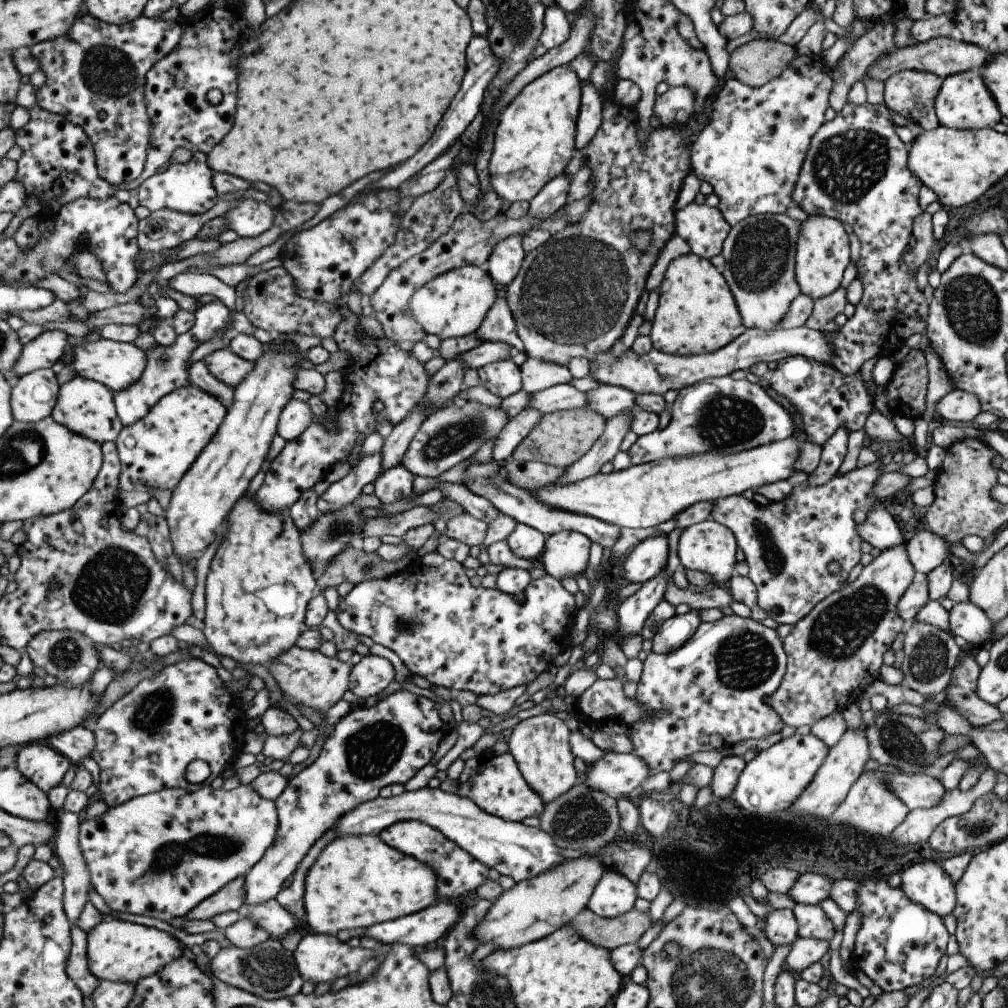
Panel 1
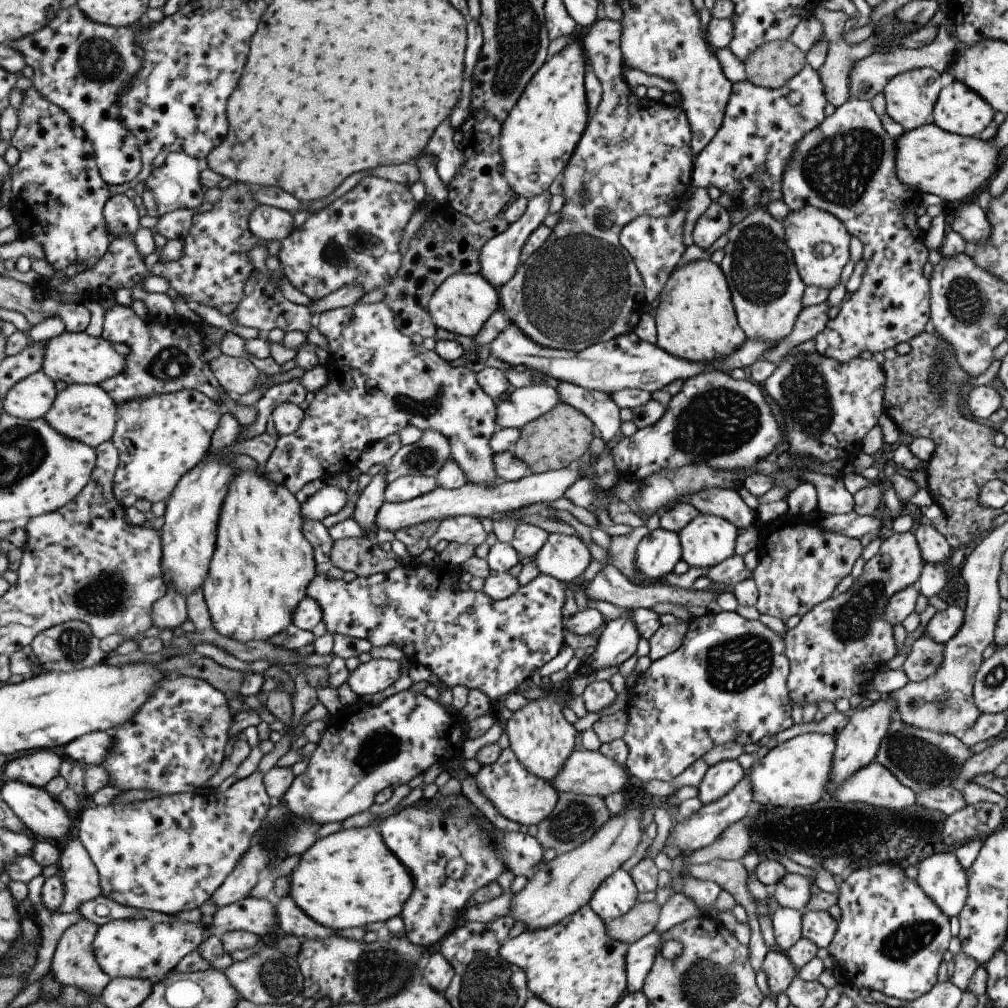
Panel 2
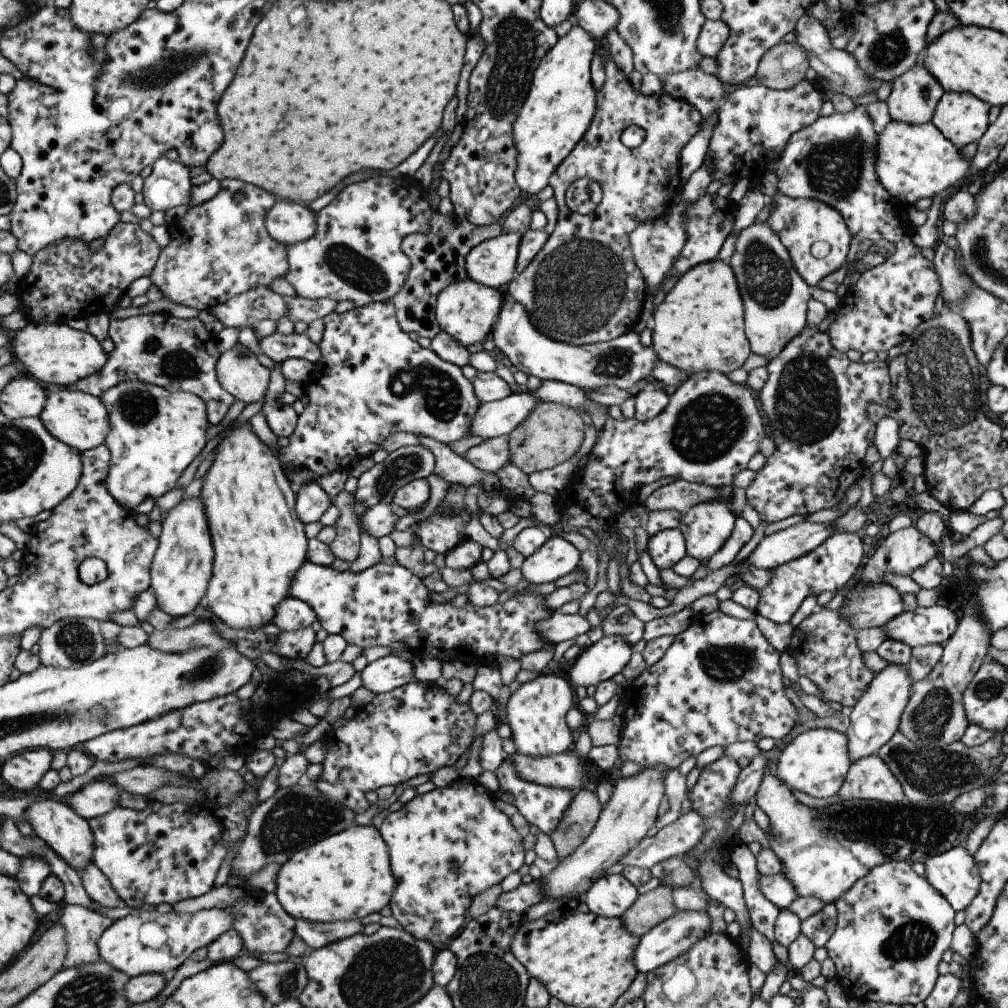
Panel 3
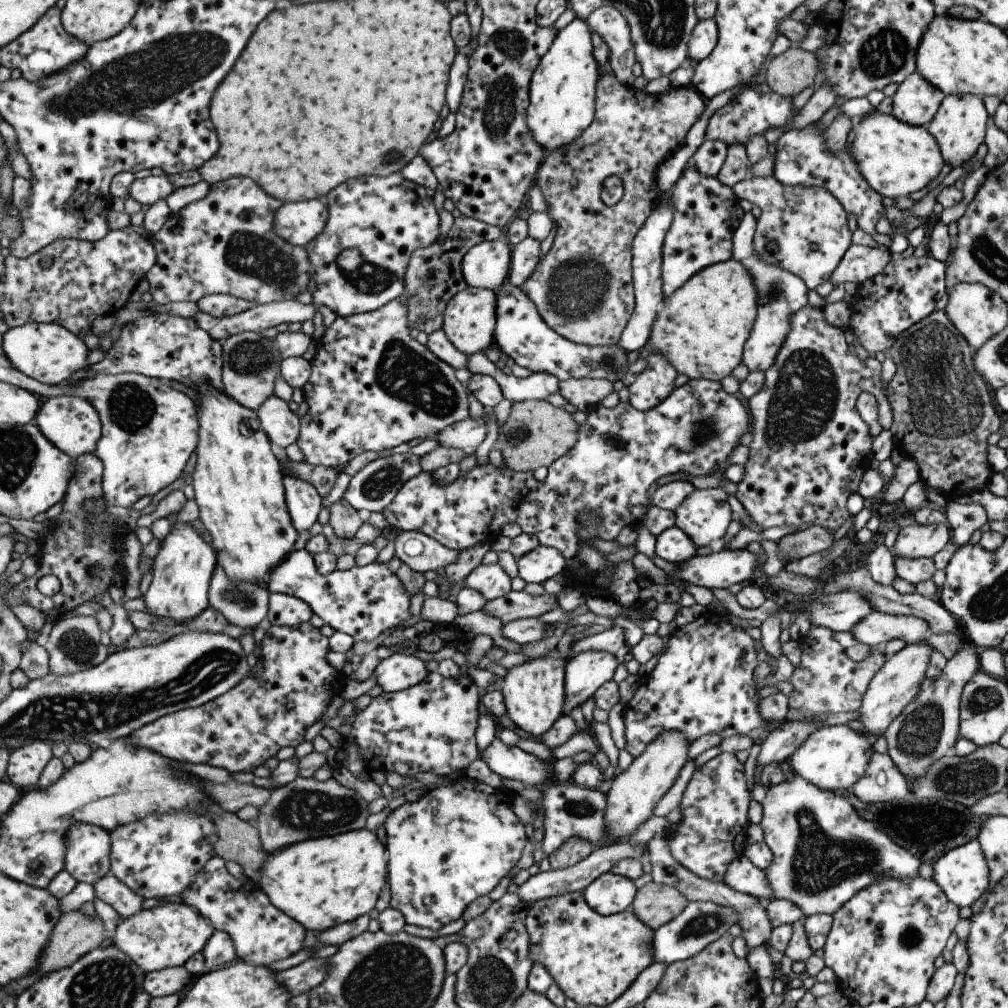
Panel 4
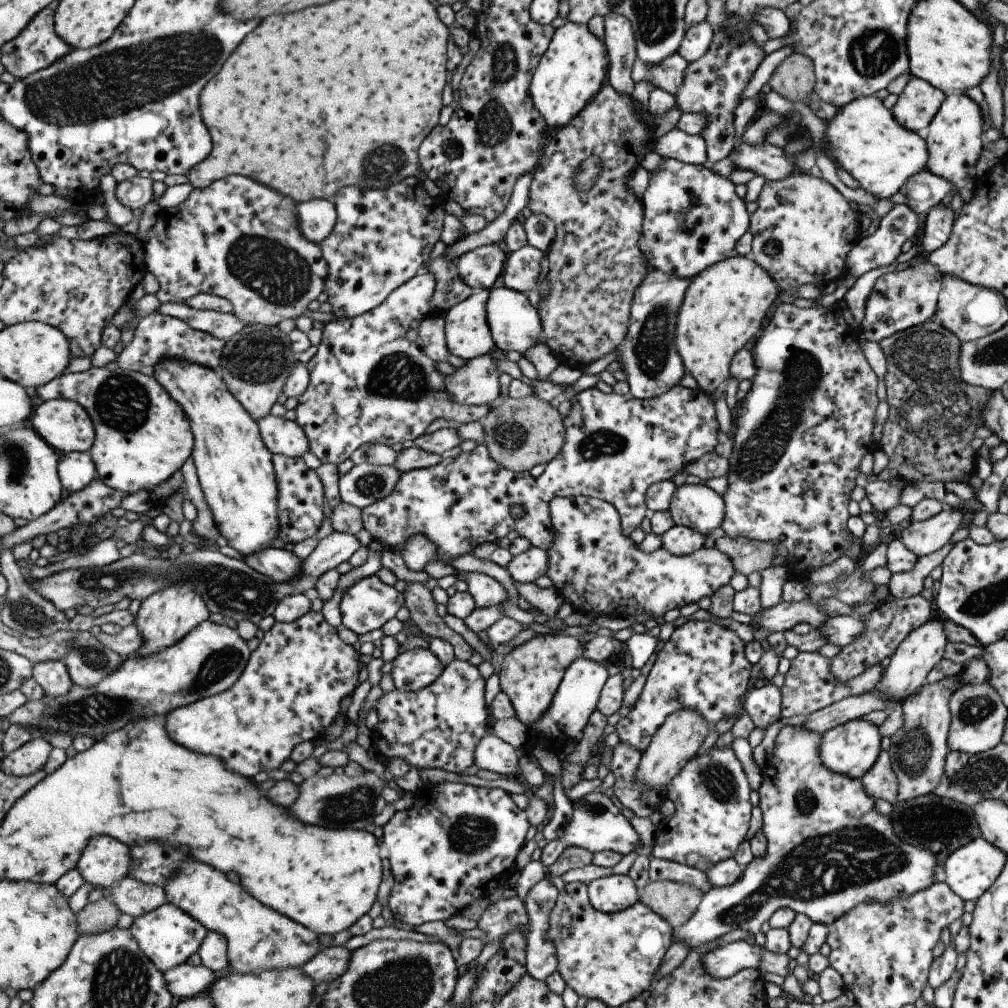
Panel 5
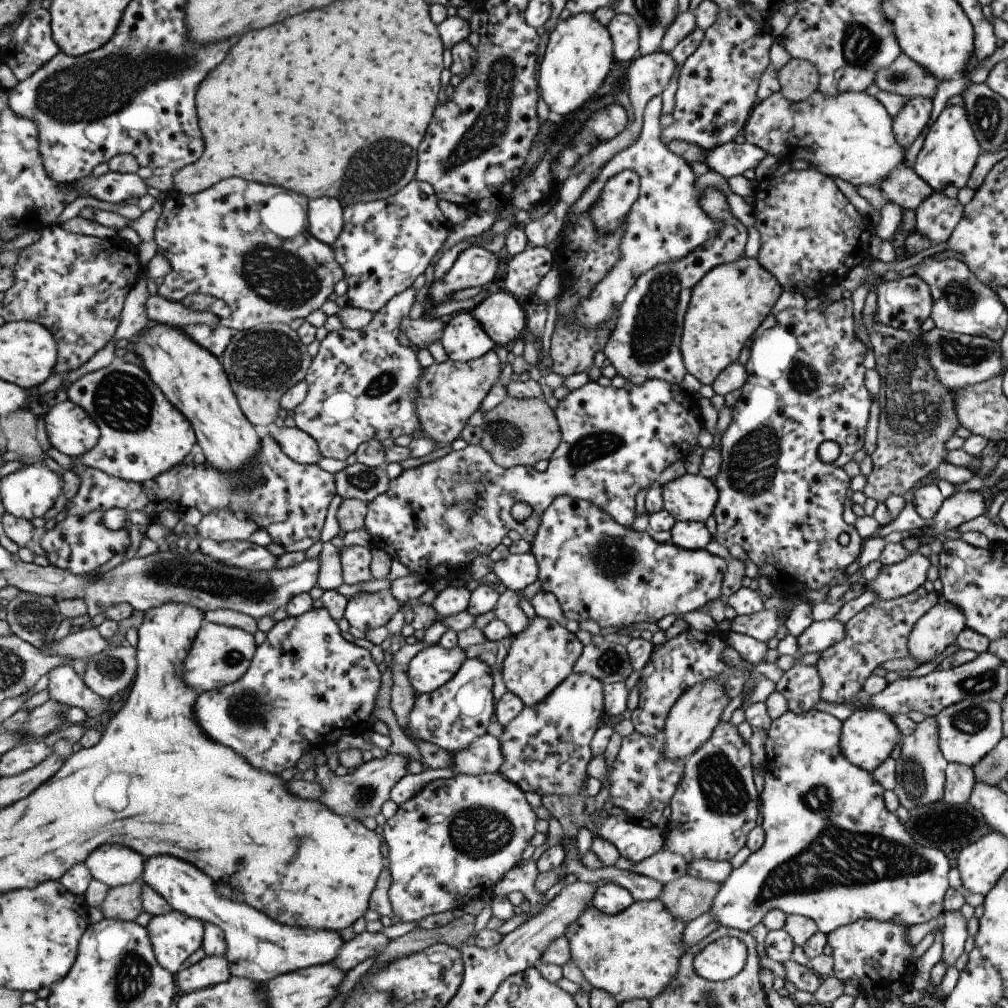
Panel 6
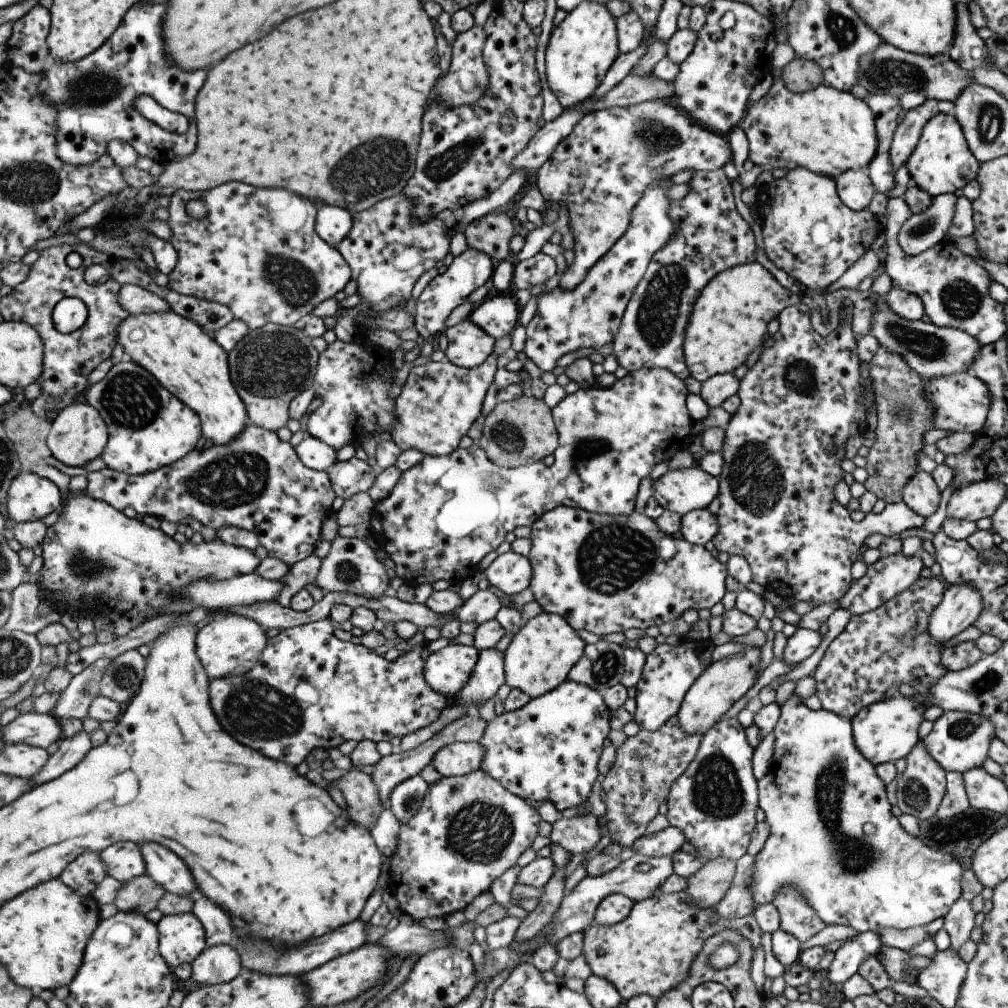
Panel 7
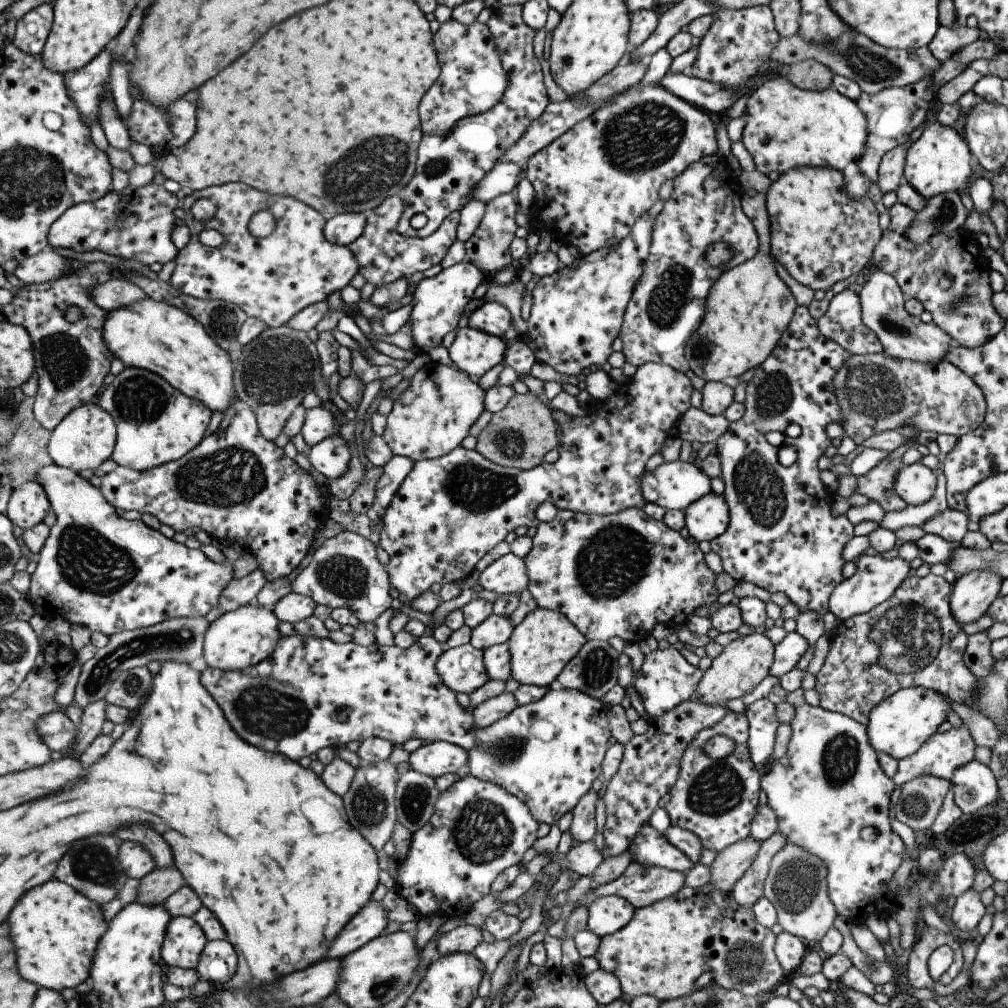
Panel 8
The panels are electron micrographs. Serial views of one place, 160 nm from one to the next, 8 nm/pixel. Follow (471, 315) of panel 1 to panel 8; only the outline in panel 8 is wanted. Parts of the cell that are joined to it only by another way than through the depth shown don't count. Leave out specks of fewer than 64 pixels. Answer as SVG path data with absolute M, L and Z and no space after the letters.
M465 326L456 332L447 353L459 371L480 378L501 363L506 346L503 338Z

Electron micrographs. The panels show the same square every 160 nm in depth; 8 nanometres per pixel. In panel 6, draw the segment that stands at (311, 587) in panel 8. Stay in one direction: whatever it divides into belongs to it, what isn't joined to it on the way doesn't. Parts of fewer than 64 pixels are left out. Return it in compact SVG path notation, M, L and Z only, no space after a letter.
M351 545L340 547L338 553L343 583L361 584L365 580L373 580L370 573L370 548Z

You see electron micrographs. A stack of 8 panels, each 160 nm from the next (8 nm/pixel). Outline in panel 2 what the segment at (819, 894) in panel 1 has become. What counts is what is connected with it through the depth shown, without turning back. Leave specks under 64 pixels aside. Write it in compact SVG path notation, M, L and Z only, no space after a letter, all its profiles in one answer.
M785 873L783 878L771 886L773 892L769 894L773 902L779 907L789 907L790 909L804 910L805 903L812 894L811 880L798 874Z

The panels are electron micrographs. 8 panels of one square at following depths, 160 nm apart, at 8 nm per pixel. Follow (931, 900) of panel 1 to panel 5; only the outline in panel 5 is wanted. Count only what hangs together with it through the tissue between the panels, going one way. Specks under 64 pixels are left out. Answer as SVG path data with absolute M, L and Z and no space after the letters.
M979 836L977 839L971 840L965 846L954 850L945 859L943 868L946 874L945 884L960 899L976 900L983 894L991 883L999 876L1006 859L1006 854L999 850L999 847L993 846L990 842Z

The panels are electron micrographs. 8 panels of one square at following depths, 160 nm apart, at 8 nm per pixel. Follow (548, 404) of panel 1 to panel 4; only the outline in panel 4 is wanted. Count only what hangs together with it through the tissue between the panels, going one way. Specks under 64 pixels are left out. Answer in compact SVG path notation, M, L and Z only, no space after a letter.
M485 410L482 418L478 420L467 418L446 426L435 436L438 446L446 449L459 449L467 454L473 453L485 438L484 418L487 413L488 410Z

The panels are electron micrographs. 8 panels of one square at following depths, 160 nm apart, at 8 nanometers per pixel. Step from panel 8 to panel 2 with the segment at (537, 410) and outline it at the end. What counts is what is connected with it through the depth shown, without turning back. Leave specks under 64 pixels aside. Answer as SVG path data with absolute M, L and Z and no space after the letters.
M557 403L545 414L526 422L519 428L519 436L512 444L511 453L527 465L530 473L544 473L565 468L587 450L593 438L594 424L578 410L565 403Z

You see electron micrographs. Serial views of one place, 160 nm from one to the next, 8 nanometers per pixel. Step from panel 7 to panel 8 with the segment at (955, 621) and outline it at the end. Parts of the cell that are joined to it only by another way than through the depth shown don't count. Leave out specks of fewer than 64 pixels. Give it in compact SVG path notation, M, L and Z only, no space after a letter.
M975 570L959 575L952 582L949 612L961 626L972 623L986 614L987 608L999 594L1002 578L989 570Z

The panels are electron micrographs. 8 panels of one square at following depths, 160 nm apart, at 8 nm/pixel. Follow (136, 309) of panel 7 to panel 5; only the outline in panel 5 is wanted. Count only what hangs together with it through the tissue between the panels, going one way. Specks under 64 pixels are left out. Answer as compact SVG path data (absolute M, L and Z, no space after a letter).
M162 303L158 311L161 314L182 320L193 330L206 332L223 342L245 326L232 312L220 313L214 310L195 310L185 303Z

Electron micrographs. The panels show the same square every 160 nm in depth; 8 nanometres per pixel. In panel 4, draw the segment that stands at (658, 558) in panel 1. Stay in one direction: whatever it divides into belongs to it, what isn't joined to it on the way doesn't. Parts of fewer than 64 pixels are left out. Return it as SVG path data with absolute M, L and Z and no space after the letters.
M675 526L666 528L655 537L654 554L674 565L691 558L695 550L694 542Z

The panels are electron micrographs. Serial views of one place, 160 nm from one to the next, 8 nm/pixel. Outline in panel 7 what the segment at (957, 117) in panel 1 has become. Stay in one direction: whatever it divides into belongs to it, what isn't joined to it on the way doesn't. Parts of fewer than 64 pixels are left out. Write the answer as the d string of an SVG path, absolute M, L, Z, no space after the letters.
M935 114L921 130L915 149L904 163L910 177L910 184L917 186L929 196L951 194L976 179L980 164L967 147L959 122L954 116Z

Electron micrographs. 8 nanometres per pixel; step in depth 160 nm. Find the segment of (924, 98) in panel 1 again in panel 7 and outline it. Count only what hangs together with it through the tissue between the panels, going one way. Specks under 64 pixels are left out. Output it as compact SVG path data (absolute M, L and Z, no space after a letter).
M926 99L916 108L905 111L905 116L893 130L893 137L888 148L891 168L897 170L909 159L915 149L923 126L938 114L937 101Z

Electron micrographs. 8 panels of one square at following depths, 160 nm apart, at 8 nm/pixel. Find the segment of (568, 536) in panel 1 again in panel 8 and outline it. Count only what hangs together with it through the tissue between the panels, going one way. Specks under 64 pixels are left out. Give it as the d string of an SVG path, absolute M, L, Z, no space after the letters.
M505 554L481 573L475 574L476 582L481 588L495 594L518 594L527 588L527 574L521 559L513 554Z

